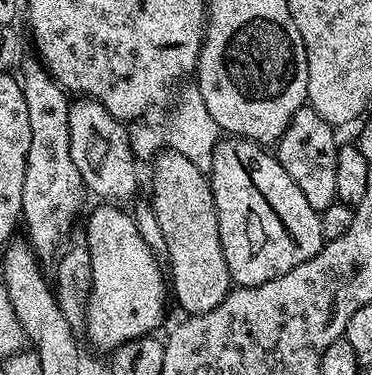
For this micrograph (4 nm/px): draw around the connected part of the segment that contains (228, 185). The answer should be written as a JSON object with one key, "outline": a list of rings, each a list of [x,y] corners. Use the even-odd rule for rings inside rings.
{"outline":[[[223,137],[215,147],[209,178],[219,214],[221,249],[229,265],[232,284],[261,285],[297,269],[324,245],[320,212],[305,201],[305,193],[285,173],[266,146],[242,137]]]}

